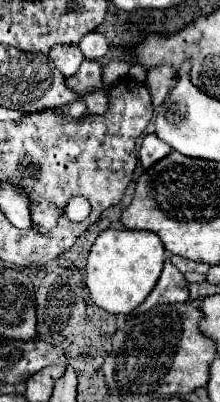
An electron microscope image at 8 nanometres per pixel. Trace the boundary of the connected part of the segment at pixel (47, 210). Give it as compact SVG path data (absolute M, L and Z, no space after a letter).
M40 200L30 204L30 220L32 220L30 228L34 228L40 234L50 232L58 224L60 216L62 216L62 210L50 200Z

